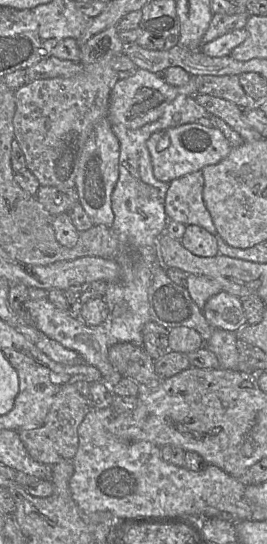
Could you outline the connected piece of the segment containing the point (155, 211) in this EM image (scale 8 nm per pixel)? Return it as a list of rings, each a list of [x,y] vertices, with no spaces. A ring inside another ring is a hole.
[[[178,95],[165,108],[158,120],[138,129],[128,129],[122,124],[112,124],[112,130],[120,145],[119,176],[111,195],[111,208],[114,214],[111,229],[118,239],[114,260],[120,269],[120,279],[117,282],[107,283],[103,299],[108,306],[109,313],[105,321],[97,326],[88,326],[81,318],[72,317],[68,310],[56,308],[47,298],[48,291],[29,288],[27,309],[34,326],[63,347],[77,352],[81,362],[96,367],[102,375],[101,381],[110,387],[119,382],[122,375],[109,362],[109,348],[118,343],[141,345],[142,328],[151,321],[148,288],[152,265],[158,259],[158,238],[165,232],[168,224],[165,198],[169,183],[159,181],[154,177],[146,142],[157,131],[195,123],[201,117],[209,118],[213,126],[223,133],[232,147],[244,143],[241,136],[227,123],[199,105],[195,96]]]

